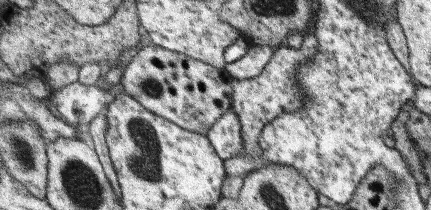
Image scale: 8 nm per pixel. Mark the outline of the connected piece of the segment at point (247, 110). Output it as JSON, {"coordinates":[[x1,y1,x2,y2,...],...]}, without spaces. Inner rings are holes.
{"coordinates":[[305,32,303,44,300,48,283,45,276,49,272,61,268,64,261,76,234,80,234,98,232,116,236,116,242,123,242,133,244,136,244,152,240,156,225,160,228,175,237,177,247,177,252,171,263,166,262,155,264,149,260,145,260,139,265,126,273,120,287,113,295,113,306,105,306,91,297,76,299,76,299,66,304,61,310,61,318,52,317,36,314,32]]}

